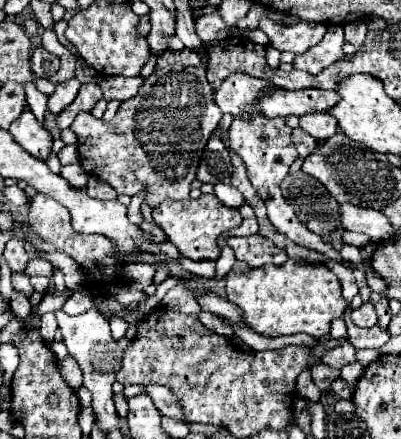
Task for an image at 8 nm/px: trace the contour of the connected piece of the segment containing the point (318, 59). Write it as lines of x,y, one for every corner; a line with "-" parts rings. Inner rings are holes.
332,24
328,26
324,40
316,44
316,48
310,48
308,52
296,56
292,66
296,70
304,70
310,74
322,72
324,68
334,64
334,60
342,60
346,56
342,46
344,46
344,30
340,24

